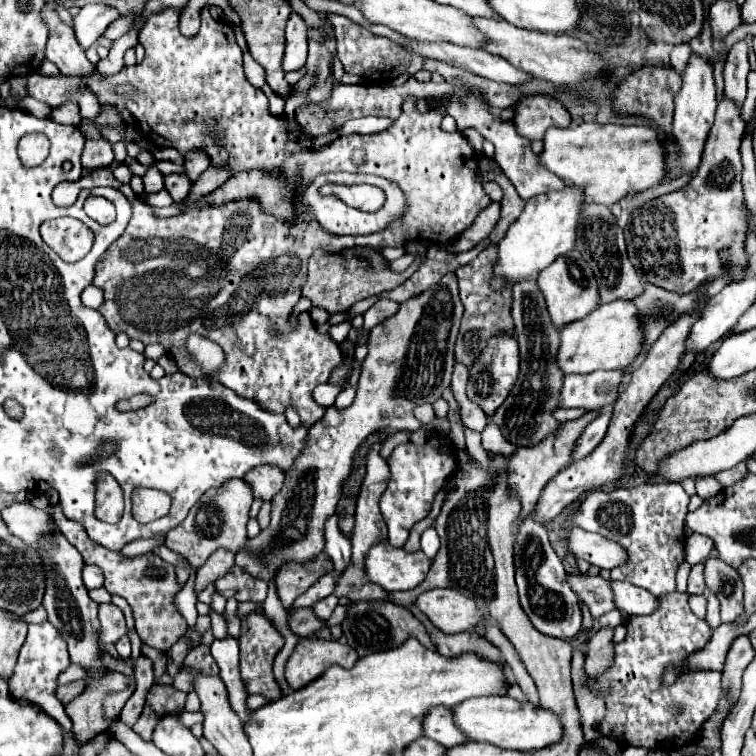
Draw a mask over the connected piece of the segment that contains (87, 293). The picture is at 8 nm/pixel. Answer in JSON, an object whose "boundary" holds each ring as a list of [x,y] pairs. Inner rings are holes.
{"boundary":[[[88,285],[84,291],[82,291],[82,303],[90,309],[98,309],[104,301],[104,295],[102,295],[102,289],[94,287],[94,285]]]}

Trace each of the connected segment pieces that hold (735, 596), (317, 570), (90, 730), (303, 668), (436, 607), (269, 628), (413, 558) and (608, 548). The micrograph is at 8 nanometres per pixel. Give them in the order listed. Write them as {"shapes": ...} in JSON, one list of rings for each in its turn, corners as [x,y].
{"shapes":[[[[710,557],[704,561],[706,569],[706,587],[718,593],[720,605],[722,605],[722,621],[732,623],[744,613],[744,585],[740,579],[740,573],[734,571],[734,567],[722,563],[722,559]]],[[[322,553],[322,557],[318,557],[312,563],[300,565],[300,563],[288,563],[286,567],[282,567],[282,571],[276,575],[276,593],[284,605],[284,609],[290,609],[294,599],[298,595],[302,595],[320,575],[332,571],[332,563],[326,557],[326,553]]],[[[108,673],[98,683],[88,679],[88,689],[84,689],[82,695],[78,695],[74,701],[70,701],[66,705],[66,713],[68,713],[70,721],[72,721],[72,735],[74,735],[76,743],[86,745],[96,735],[104,733],[108,729],[110,721],[118,719],[124,703],[130,699],[134,689],[136,689],[136,681],[122,675],[122,673]]],[[[302,639],[286,663],[286,681],[296,691],[318,679],[328,667],[340,665],[344,669],[352,669],[356,661],[356,651],[346,643],[342,645],[338,641]]],[[[454,589],[426,591],[418,597],[416,605],[444,633],[462,633],[488,619],[482,615],[474,599]]],[[[250,613],[248,617],[242,619],[242,635],[240,635],[240,673],[246,683],[246,689],[250,693],[260,693],[268,699],[278,699],[280,697],[280,685],[276,679],[272,679],[272,663],[278,651],[284,647],[284,637],[276,631],[276,627],[258,613]]],[[[388,541],[376,543],[366,555],[366,575],[372,583],[384,587],[386,591],[406,591],[418,587],[430,569],[430,559],[418,553],[406,553],[404,549],[394,549]]],[[[580,527],[570,529],[568,539],[570,555],[586,559],[590,565],[596,565],[600,569],[614,569],[618,565],[626,563],[626,549],[618,545],[612,539],[606,539],[598,533],[582,531]]]]}

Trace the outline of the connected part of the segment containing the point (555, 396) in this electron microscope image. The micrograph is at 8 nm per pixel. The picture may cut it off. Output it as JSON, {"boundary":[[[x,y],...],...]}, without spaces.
{"boundary":[[[536,277],[514,283],[512,291],[514,291],[512,319],[516,323],[514,333],[520,349],[520,373],[510,395],[496,411],[494,423],[500,427],[506,441],[510,441],[516,447],[530,447],[544,441],[548,435],[556,433],[558,427],[562,425],[552,415],[560,405],[560,389],[564,383],[564,373],[560,371],[556,361],[560,333],[550,321],[544,295],[536,285]]]}

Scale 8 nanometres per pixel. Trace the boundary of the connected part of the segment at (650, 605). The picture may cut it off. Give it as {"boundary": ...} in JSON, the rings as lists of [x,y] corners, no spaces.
{"boundary":[[[610,581],[616,607],[626,615],[650,615],[658,609],[658,597],[650,591],[624,581]]]}

